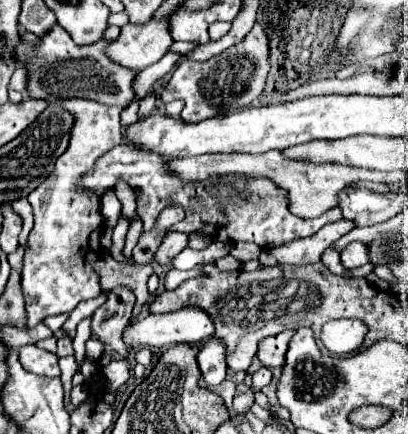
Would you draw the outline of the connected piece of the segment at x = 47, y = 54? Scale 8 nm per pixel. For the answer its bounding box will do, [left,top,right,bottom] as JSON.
[16,24,136,106]

